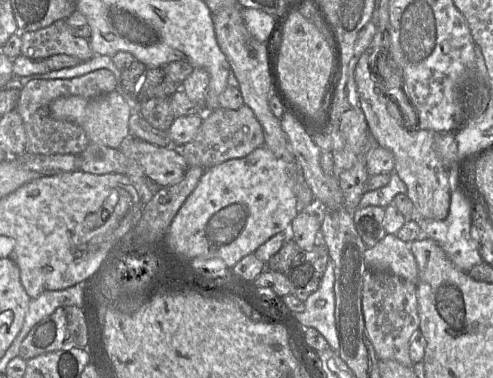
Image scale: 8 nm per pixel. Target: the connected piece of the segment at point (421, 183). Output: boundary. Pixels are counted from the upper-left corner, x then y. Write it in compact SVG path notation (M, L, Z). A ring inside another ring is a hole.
M369 48L361 55L355 69L355 81L359 103L365 114L370 137L377 145L389 149L395 157L394 172L407 186L407 196L412 201L415 217L444 220L449 214L450 186L448 170L434 149L435 132L431 130L408 131L391 115L384 100L386 95L378 95L375 80L383 82L379 73L373 73L369 66Z

